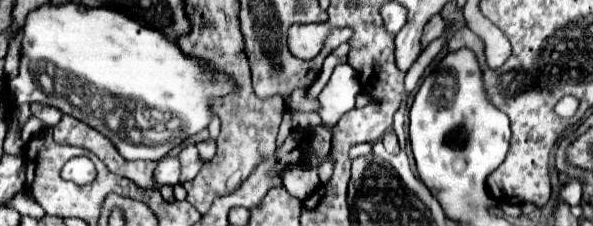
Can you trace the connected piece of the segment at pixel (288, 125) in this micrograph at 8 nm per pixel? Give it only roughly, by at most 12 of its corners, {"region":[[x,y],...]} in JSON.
{"region":[[287,109],[277,135],[277,144],[281,144],[293,129],[292,110]]}

